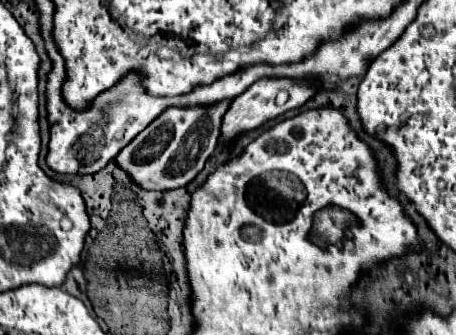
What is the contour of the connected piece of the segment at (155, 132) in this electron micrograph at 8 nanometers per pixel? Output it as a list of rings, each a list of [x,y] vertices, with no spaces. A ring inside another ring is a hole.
[[[231,100],[211,106],[167,108],[117,156],[117,164],[145,190],[173,190],[189,184],[213,154],[221,136],[221,120]]]

